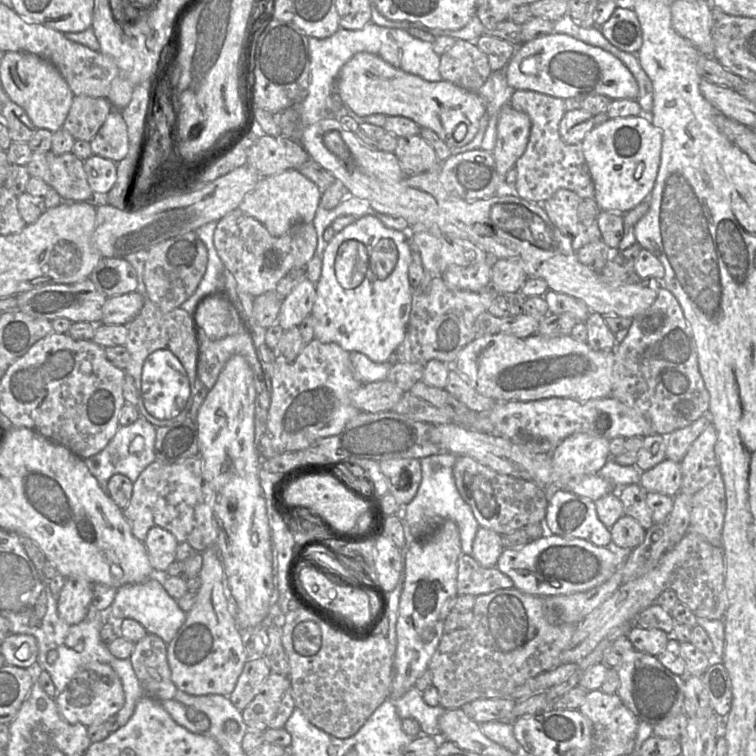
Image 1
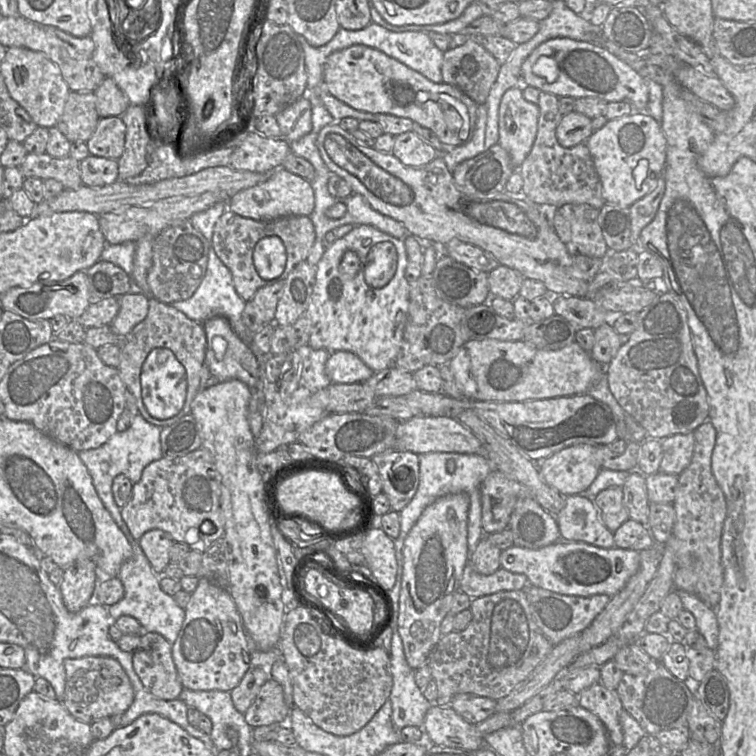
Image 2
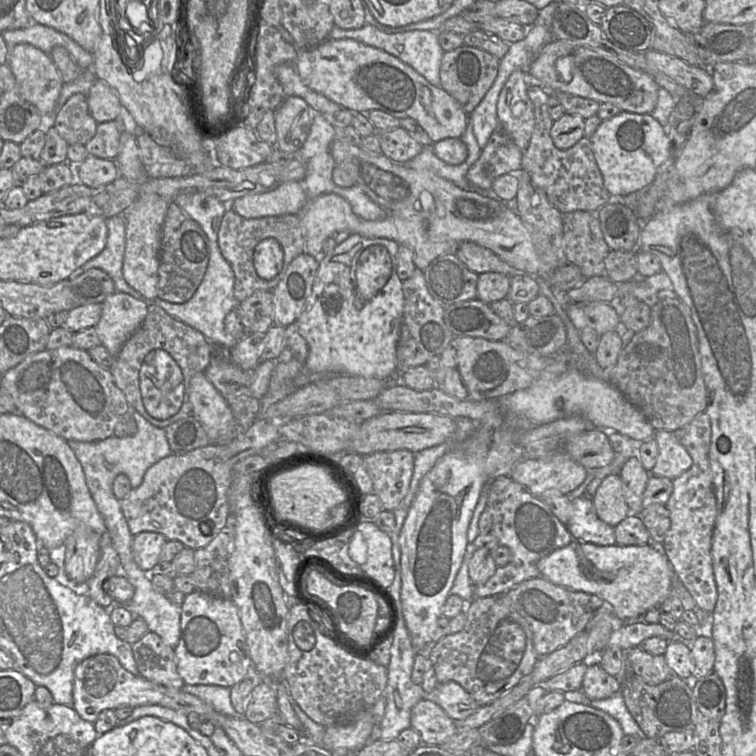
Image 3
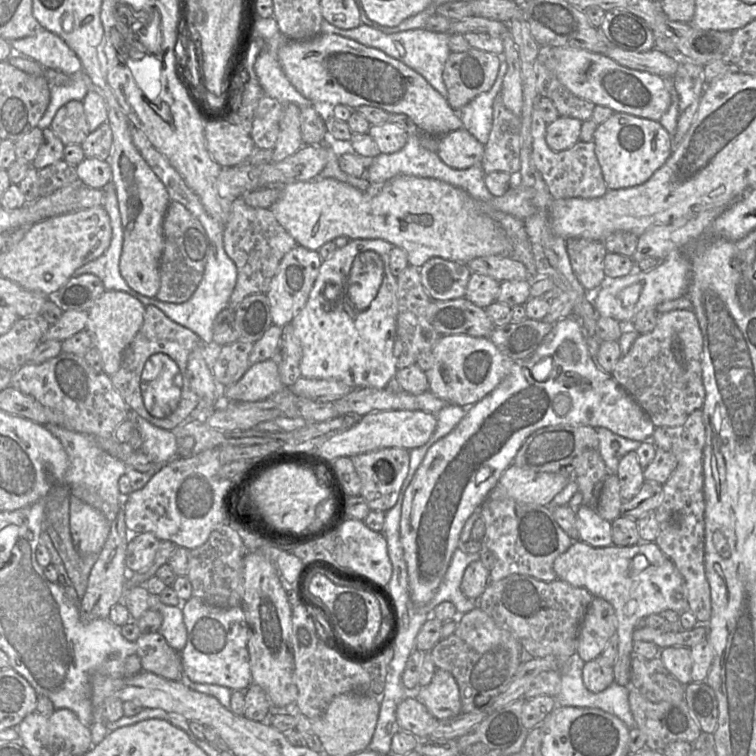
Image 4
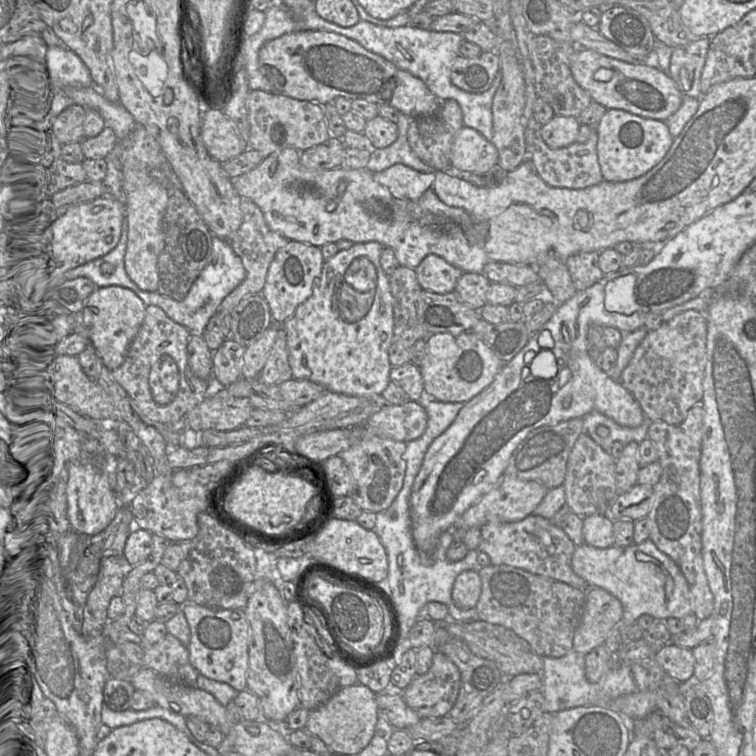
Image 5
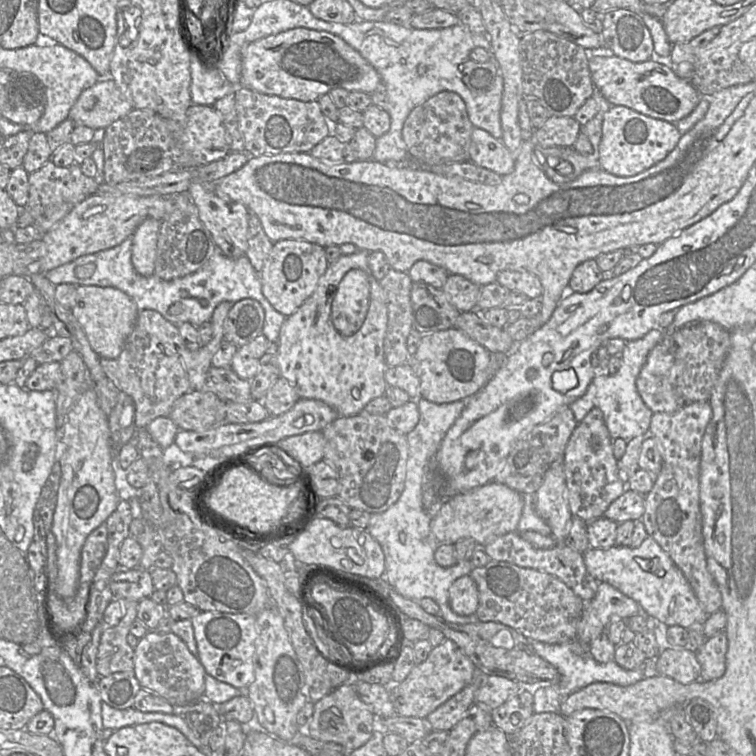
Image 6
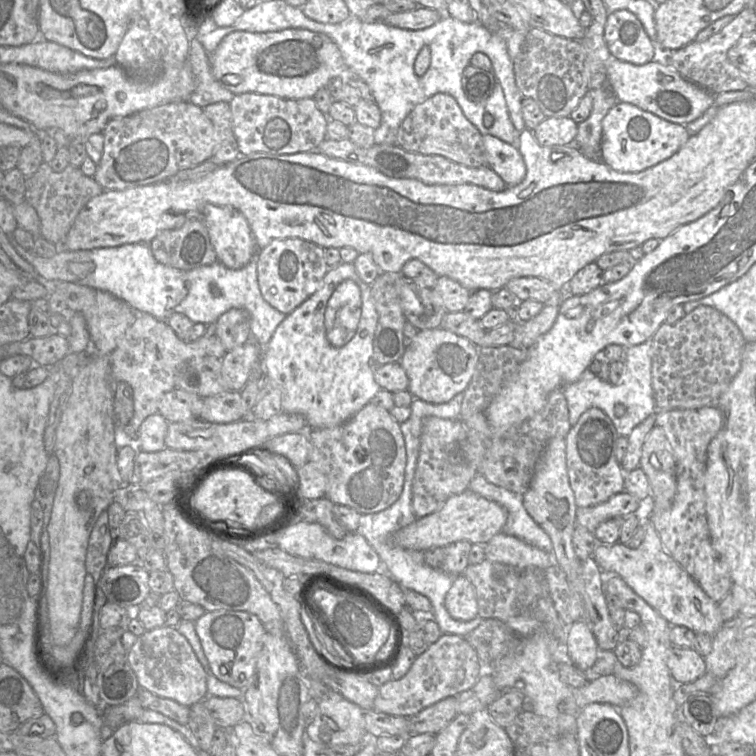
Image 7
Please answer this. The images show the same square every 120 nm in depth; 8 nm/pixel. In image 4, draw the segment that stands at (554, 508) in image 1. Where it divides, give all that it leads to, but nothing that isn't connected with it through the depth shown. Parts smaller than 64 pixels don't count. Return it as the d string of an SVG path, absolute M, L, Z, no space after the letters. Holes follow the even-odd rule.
M581 505L576 510L576 526L580 541L594 548L613 545L612 522L600 517L594 507Z

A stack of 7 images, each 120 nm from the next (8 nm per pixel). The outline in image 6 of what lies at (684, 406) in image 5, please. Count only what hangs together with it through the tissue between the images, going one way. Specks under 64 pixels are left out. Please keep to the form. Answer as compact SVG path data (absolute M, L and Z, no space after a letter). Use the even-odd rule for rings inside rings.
M665 333L664 338L650 351L636 380L636 387L641 398L653 413L674 413L683 406L670 382L670 370L673 363L674 345L670 335Z

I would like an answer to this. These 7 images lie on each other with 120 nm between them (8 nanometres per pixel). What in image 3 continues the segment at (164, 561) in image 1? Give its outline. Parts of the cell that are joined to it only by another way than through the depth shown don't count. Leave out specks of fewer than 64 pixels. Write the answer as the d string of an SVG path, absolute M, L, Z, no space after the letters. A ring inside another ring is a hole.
M141 532L132 539L132 553L138 567L153 573L159 566L159 556L168 540L159 533Z

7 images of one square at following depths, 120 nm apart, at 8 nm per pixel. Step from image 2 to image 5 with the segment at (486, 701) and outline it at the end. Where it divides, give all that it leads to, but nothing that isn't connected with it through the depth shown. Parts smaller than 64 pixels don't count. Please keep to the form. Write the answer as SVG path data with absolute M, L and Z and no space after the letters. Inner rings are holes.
M435 650L428 671L416 675L402 691L402 697L421 719L446 716L458 698L460 682L457 666Z

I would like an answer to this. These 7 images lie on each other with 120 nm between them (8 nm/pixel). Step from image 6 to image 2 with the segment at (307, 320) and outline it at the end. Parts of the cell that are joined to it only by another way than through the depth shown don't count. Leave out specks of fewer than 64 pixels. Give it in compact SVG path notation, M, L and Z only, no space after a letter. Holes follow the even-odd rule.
M357 225L342 238L336 239L325 249L322 258L316 266L315 285L305 316L311 325L308 345L315 350L325 349L330 353L336 351L349 351L357 355L375 373L391 367L400 350L409 308L409 283L405 278L407 267L407 252L403 238L396 238L371 225Z

